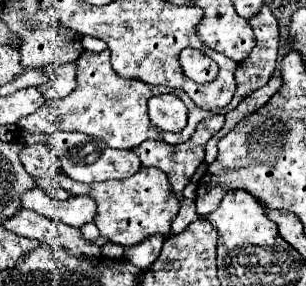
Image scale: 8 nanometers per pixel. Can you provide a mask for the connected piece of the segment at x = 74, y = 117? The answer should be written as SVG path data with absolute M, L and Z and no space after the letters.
M108 49L102 53L84 51L76 61L76 73L78 73L78 85L70 95L66 95L64 99L58 99L58 101L46 101L36 113L22 117L18 121L18 127L22 131L30 131L30 133L34 133L34 131L50 133L50 129L54 129L54 131L80 131L80 133L104 139L112 149L134 149L146 139L166 141L172 145L184 143L190 139L190 135L194 133L196 125L202 119L214 115L214 113L208 113L200 107L196 107L196 103L182 91L180 99L188 107L186 129L180 133L164 133L164 131L156 129L148 119L146 103L150 97L160 95L160 93L168 93L170 89L144 85L142 81L136 81L136 79L124 81L118 73L114 73Z

